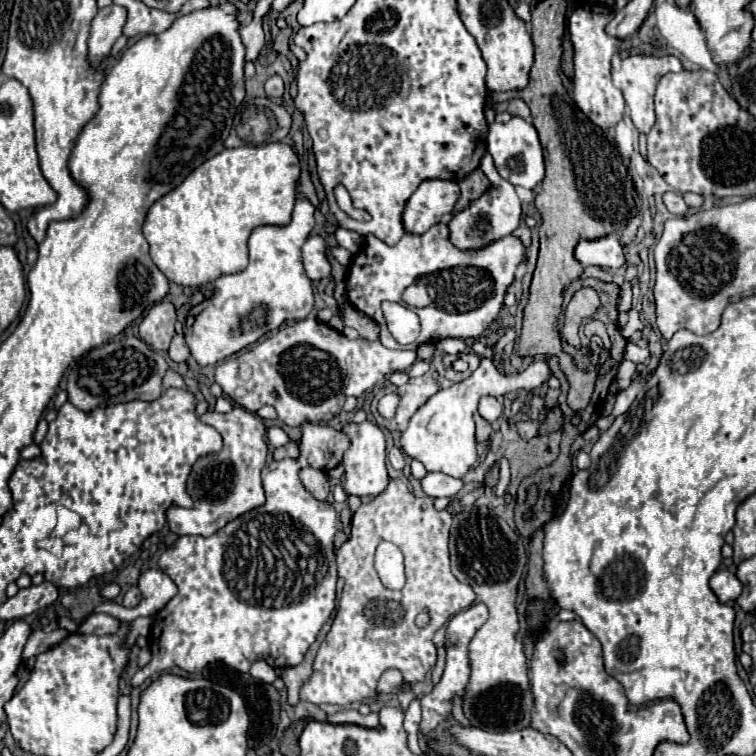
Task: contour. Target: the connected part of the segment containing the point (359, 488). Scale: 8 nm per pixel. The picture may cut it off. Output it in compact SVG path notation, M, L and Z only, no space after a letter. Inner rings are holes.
M363 421L361 425L345 425L343 431L347 431L349 439L351 439L351 447L345 451L343 455L343 467L345 467L345 491L349 495L357 495L363 497L363 493L369 495L379 495L387 489L389 485L389 475L387 475L387 465L385 465L385 435L383 431L371 423L371 421Z

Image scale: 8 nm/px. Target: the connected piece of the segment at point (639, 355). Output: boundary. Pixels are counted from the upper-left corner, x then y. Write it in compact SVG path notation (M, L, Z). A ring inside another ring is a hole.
M627 343L627 349L625 349L625 359L633 361L633 363L643 363L645 359L649 357L649 351L647 349L641 349L633 343Z

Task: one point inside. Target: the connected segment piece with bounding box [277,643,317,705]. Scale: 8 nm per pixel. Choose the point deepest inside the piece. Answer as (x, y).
(294, 678)

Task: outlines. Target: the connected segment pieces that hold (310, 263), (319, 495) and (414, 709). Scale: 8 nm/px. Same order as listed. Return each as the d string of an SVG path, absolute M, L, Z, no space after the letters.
M311 235L305 245L303 245L303 261L305 261L305 271L311 279L323 279L331 273L331 265L325 257L327 243L321 235Z
M305 467L301 469L301 481L305 485L305 489L319 501L327 501L329 497L329 475L321 469L311 469Z
M415 697L405 713L405 729L409 733L409 749L423 755L421 747L419 747L419 739L417 739L417 731L419 731L419 721L421 721L421 703L419 697Z

